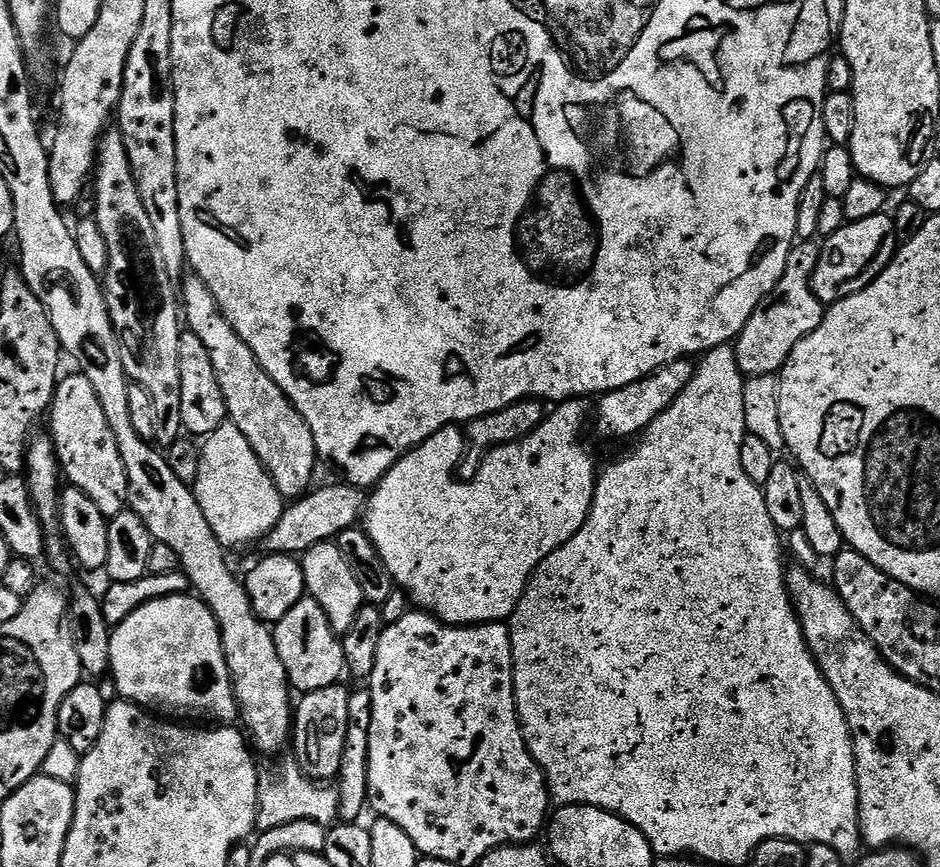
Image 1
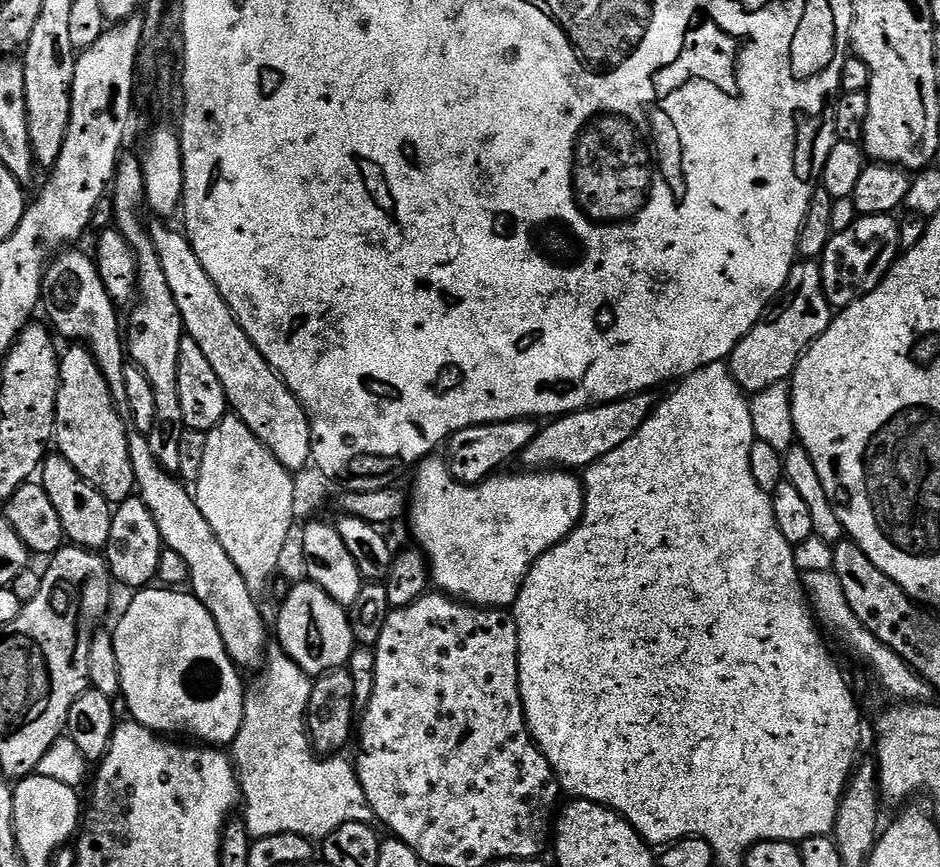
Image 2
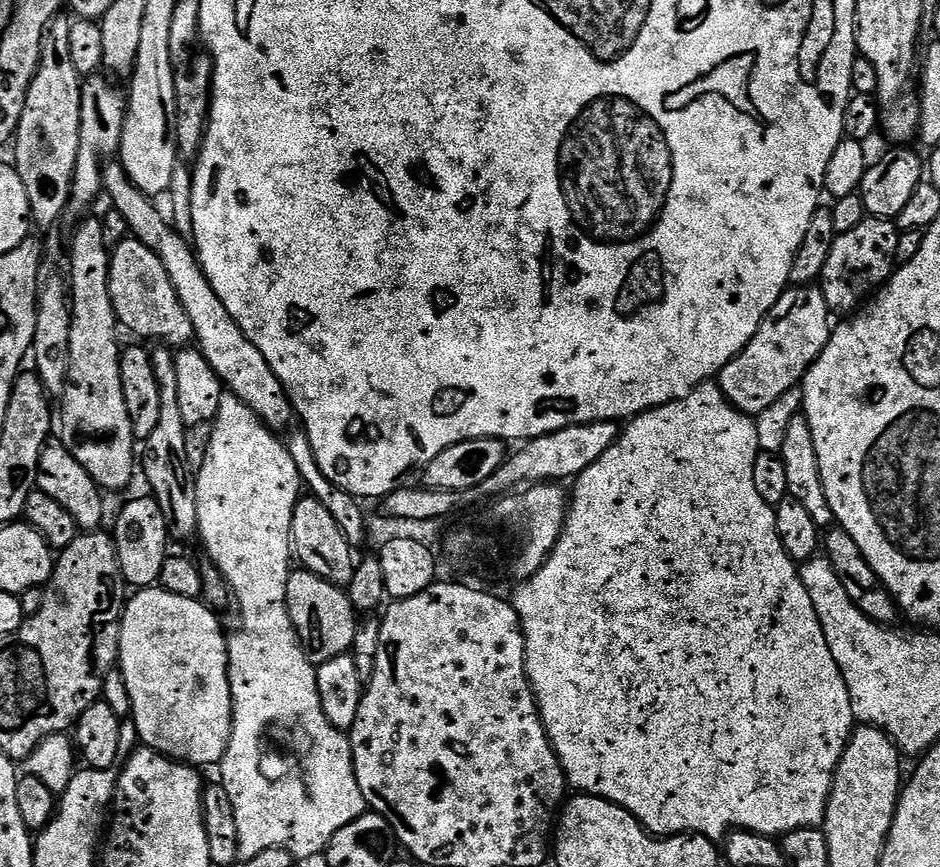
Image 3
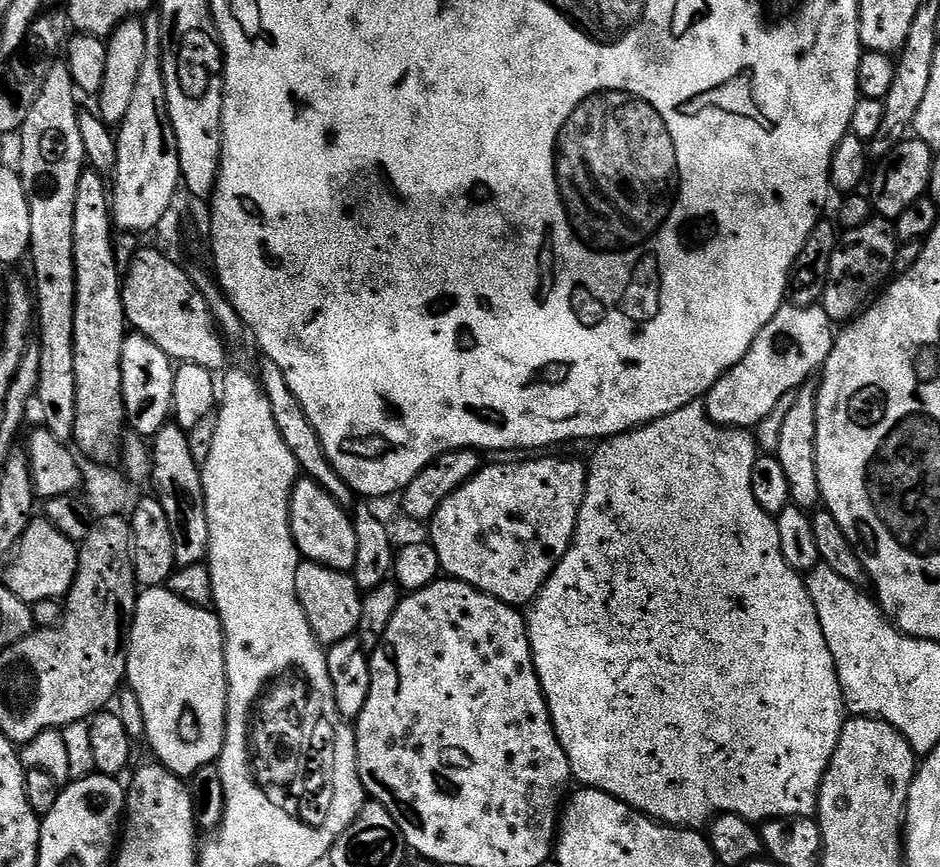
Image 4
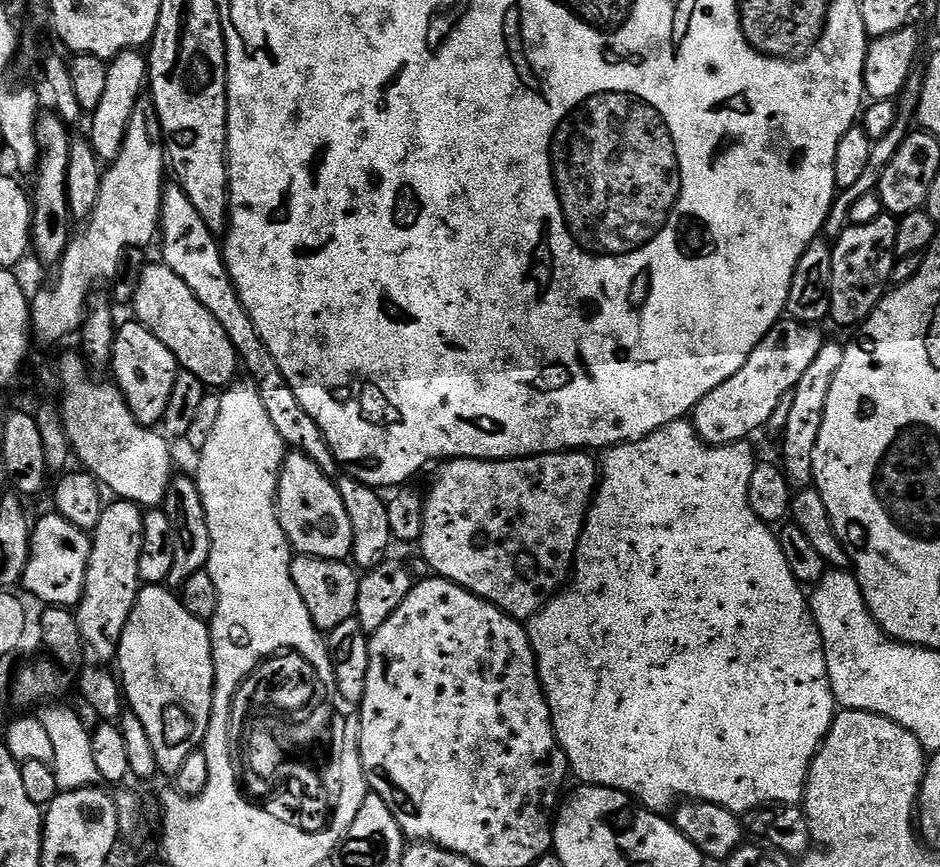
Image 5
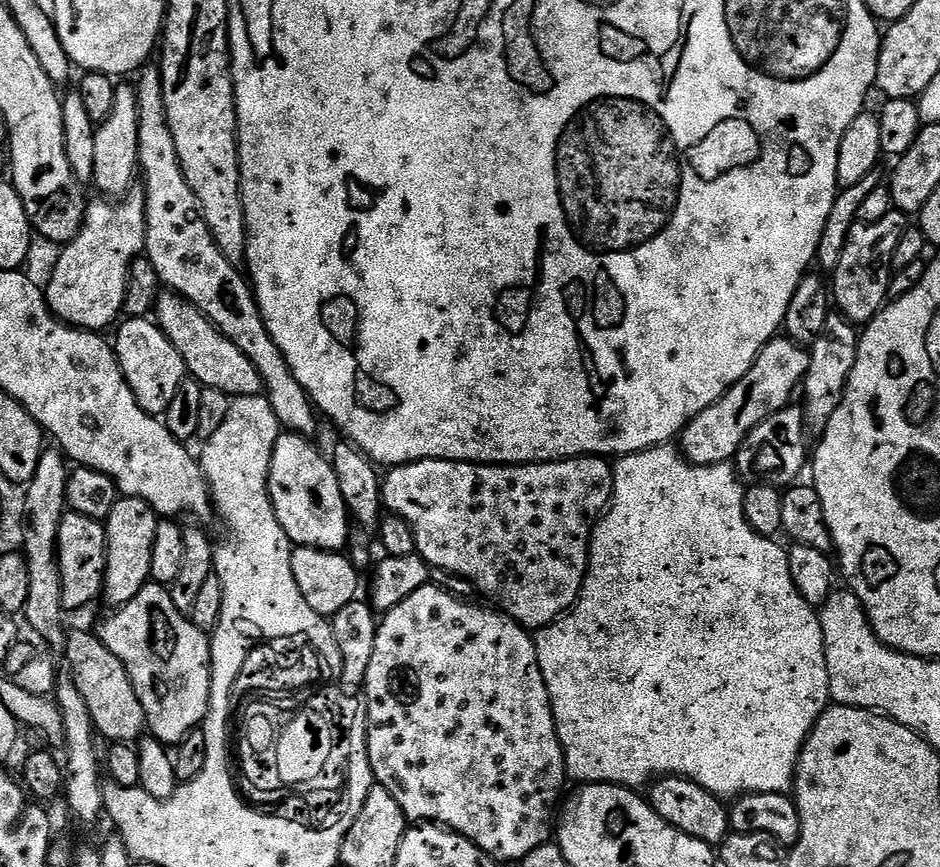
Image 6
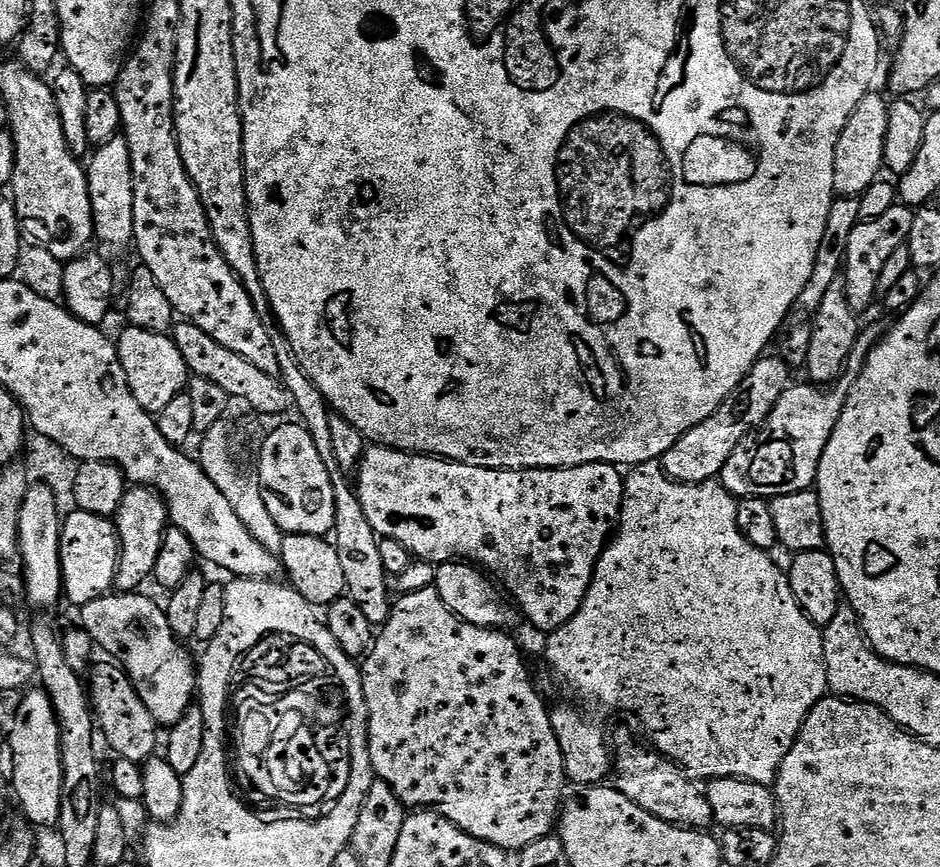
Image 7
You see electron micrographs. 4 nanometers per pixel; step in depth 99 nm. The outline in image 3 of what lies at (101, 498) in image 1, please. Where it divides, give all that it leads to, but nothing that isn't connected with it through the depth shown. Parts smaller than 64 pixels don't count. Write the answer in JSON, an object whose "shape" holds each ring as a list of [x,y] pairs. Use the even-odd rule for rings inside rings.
{"shape":[[[84,218],[79,221],[80,224],[76,228],[76,234],[72,238],[72,276],[70,272],[70,307],[72,310],[72,325],[70,326],[70,374],[66,378],[66,386],[64,387],[63,396],[58,400],[58,439],[61,444],[66,446],[66,450],[70,450],[70,454],[74,454],[74,458],[78,458],[78,462],[82,462],[82,470],[86,470],[86,474],[90,474],[90,478],[94,478],[94,482],[105,493],[120,492],[132,480],[132,471],[138,468],[138,441],[135,434],[132,433],[132,423],[130,422],[130,414],[126,410],[126,394],[122,394],[122,374],[120,373],[120,354],[122,344],[116,341],[116,332],[118,333],[118,321],[114,310],[112,309],[112,299],[110,298],[110,250],[104,241],[105,225],[102,226],[96,220],[88,220]]]}

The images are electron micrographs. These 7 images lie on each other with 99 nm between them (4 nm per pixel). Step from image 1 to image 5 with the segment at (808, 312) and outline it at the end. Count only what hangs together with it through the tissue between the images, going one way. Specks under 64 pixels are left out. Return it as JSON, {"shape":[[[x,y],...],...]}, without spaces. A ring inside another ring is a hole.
{"shape":[[[791,318],[781,319],[754,346],[746,366],[738,370],[722,386],[710,390],[702,402],[690,413],[696,433],[706,444],[738,444],[747,441],[748,436],[763,429],[768,419],[777,409],[782,398],[798,386],[802,374],[810,367],[810,362],[818,358],[818,350],[826,343],[826,336],[820,333],[819,327],[810,324],[799,324]]]}

